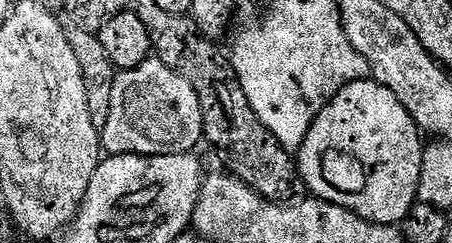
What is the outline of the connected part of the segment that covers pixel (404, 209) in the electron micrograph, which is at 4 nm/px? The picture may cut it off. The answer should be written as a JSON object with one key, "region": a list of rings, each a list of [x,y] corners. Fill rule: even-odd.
{"region":[[[359,77],[353,83],[346,83],[333,98],[327,100],[324,107],[321,108],[319,114],[316,115],[314,121],[308,126],[307,133],[303,137],[303,143],[299,146],[297,152],[297,171],[303,174],[303,179],[307,182],[307,187],[312,196],[322,199],[325,203],[336,203],[339,207],[352,211],[355,215],[360,215],[363,219],[367,219],[371,223],[386,223],[388,225],[399,225],[402,219],[411,211],[411,206],[416,206],[417,192],[419,190],[419,170],[423,164],[423,153],[425,143],[419,140],[421,131],[416,126],[415,120],[411,118],[408,108],[405,106],[404,100],[399,100],[394,95],[396,92],[390,86],[383,86],[371,77]]]}

